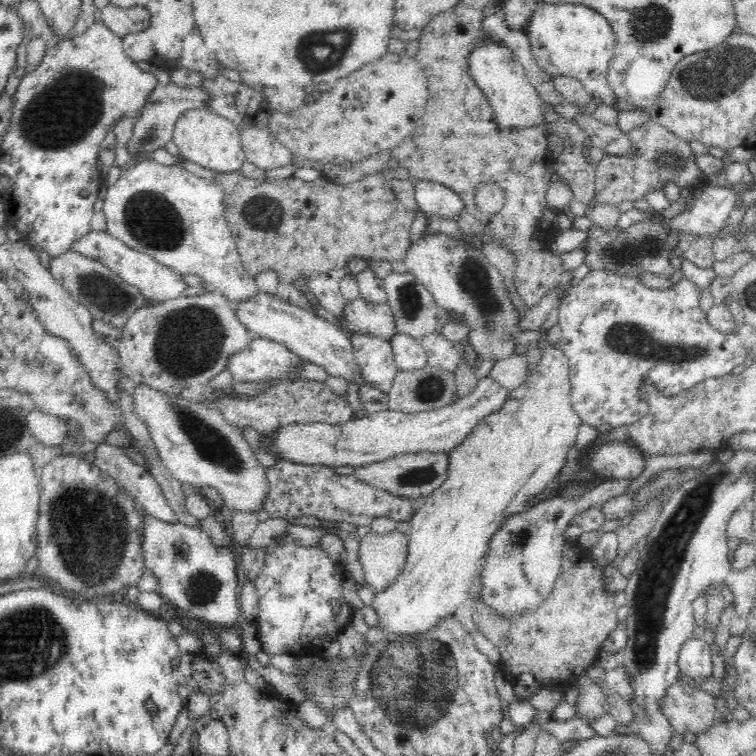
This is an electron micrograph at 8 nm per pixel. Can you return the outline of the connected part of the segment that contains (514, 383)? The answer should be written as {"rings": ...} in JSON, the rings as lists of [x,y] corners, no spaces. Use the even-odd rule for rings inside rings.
{"rings":[[[514,354],[498,359],[492,366],[489,375],[508,390],[518,388],[528,376],[527,356]]]}

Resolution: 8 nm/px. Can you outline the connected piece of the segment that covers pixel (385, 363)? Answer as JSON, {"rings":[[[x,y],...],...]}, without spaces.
{"rings":[[[351,334],[350,340],[364,381],[388,394],[398,372],[391,342],[364,334]]]}

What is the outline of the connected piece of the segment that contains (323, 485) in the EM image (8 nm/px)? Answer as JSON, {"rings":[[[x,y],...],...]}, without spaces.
{"rings":[[[278,456],[276,464],[265,470],[268,494],[264,498],[263,508],[272,518],[292,520],[304,515],[314,515],[320,520],[348,522],[358,527],[370,525],[380,516],[387,516],[401,527],[406,527],[416,511],[416,504],[408,497],[393,495],[373,487],[358,480],[353,474],[340,476],[329,466],[294,464]]]}

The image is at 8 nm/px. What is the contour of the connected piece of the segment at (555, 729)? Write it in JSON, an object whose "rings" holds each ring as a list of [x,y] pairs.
{"rings":[[[536,716],[536,720],[533,721],[539,725],[541,730],[546,730],[554,735],[559,744],[572,739],[578,741],[596,738],[598,735],[588,722],[584,722],[582,718],[578,718],[577,716],[566,720],[552,720],[549,718],[545,721]]]}

